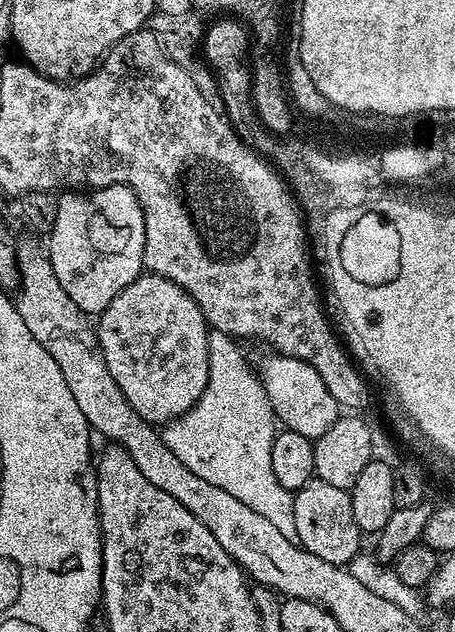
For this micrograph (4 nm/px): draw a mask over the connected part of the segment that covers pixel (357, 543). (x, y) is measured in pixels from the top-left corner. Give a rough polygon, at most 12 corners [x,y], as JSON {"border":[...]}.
{"border":[[315,479],[294,494],[297,544],[349,566],[364,534],[347,490]]}

